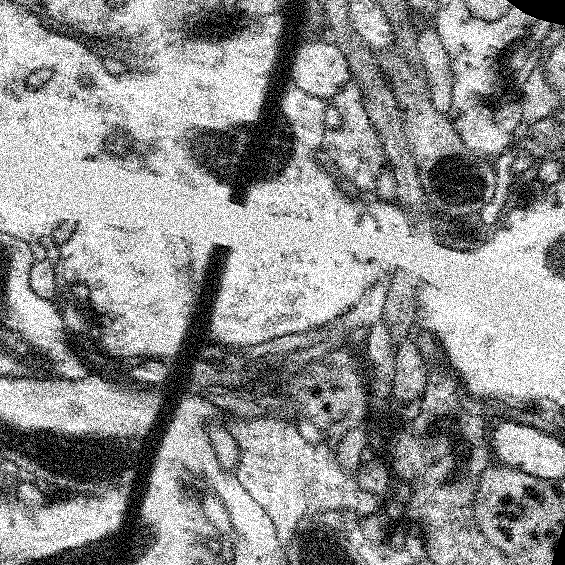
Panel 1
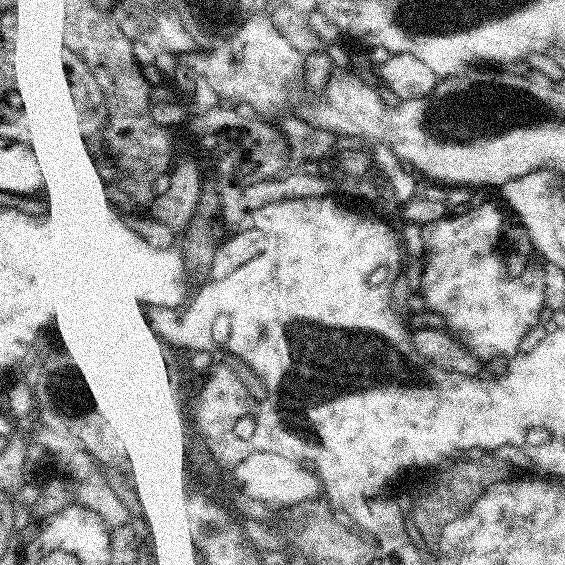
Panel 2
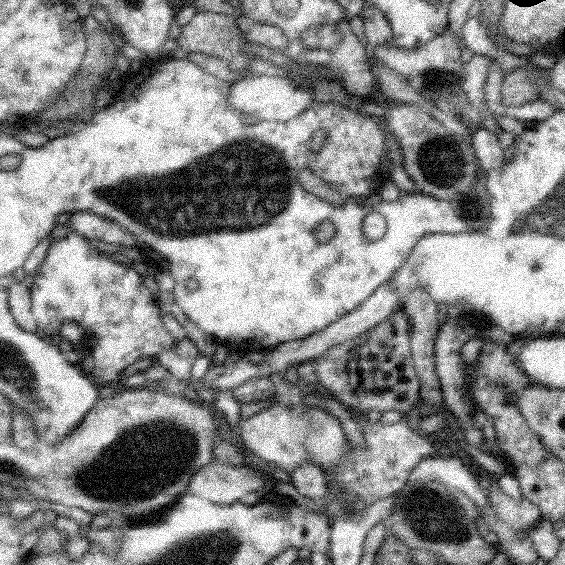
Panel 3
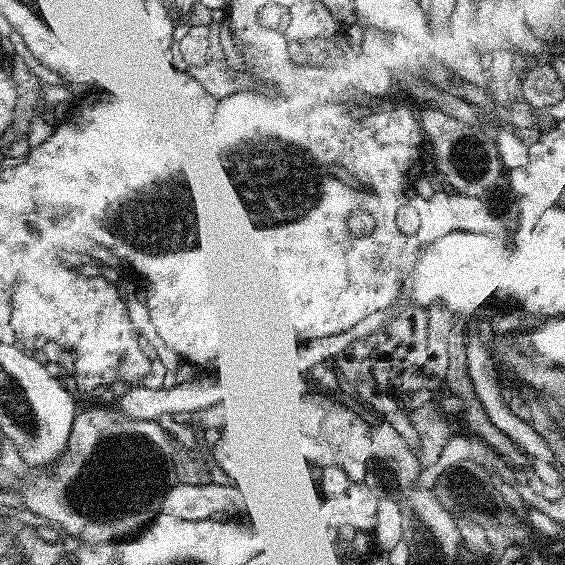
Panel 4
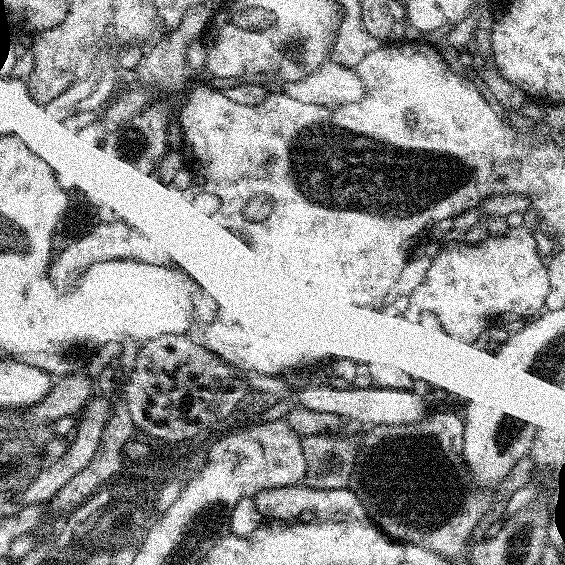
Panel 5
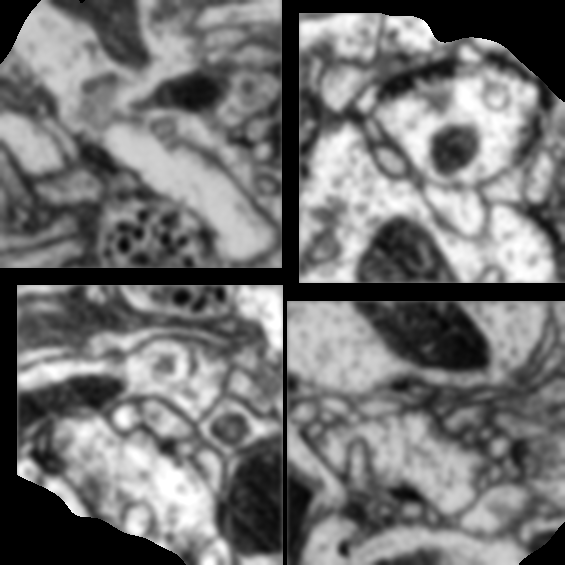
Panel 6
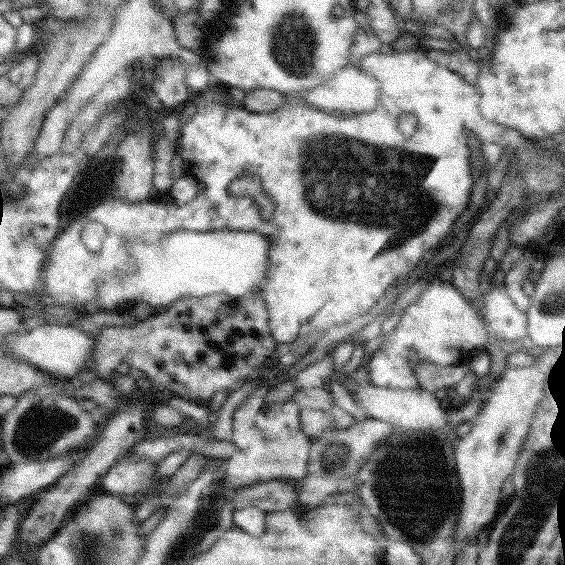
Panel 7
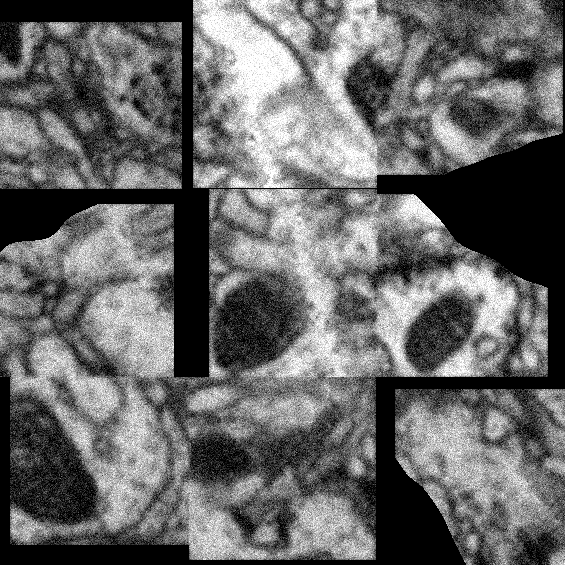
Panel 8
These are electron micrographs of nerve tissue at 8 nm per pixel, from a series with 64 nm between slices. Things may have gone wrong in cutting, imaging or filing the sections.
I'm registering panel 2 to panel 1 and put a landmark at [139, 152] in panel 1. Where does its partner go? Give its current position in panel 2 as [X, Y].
[475, 371]

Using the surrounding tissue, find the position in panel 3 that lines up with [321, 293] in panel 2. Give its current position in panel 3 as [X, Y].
[244, 257]

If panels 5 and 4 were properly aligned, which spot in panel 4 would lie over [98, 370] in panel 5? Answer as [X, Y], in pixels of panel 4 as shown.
[481, 324]

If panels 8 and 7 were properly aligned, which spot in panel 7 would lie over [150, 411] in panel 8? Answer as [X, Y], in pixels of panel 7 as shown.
[412, 63]

